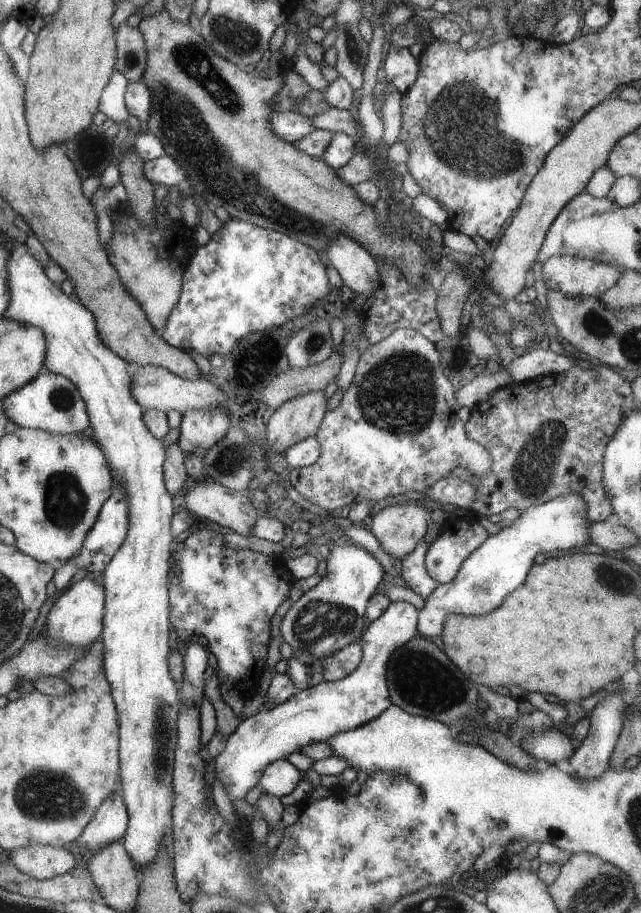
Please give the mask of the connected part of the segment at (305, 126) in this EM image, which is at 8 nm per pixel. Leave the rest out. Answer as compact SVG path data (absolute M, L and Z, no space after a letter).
M296 112L269 114L270 129L285 142L297 142L301 137L307 136L314 128L311 119Z

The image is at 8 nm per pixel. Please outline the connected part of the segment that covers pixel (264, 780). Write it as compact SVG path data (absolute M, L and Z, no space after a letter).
M277 759L268 764L260 774L257 786L269 795L289 794L299 782L299 771L287 759Z

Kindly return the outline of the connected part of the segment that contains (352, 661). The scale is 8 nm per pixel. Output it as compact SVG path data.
M359 642L345 645L340 651L319 659L325 681L336 681L347 676L357 668L362 657L362 648Z

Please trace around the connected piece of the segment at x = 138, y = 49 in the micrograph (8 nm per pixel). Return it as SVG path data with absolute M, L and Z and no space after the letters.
M121 23L114 32L116 44L115 70L119 71L129 83L141 79L146 67L146 46L141 33Z

